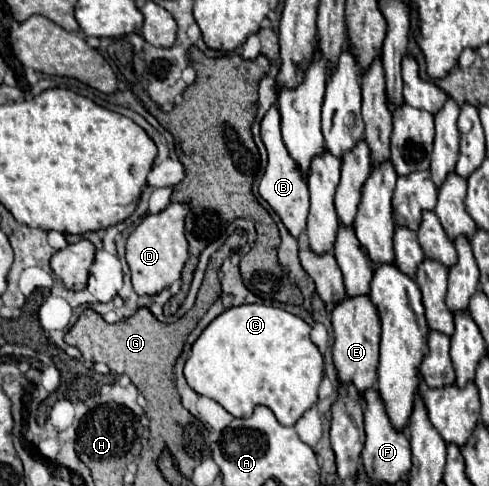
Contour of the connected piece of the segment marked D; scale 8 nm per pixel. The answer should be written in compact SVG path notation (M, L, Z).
M171 203L165 211L157 215L147 215L141 225L127 239L127 263L131 269L133 289L139 295L157 295L167 289L173 281L181 279L181 271L185 261L189 259L187 253L187 239L185 239L185 215L189 207L185 203Z

